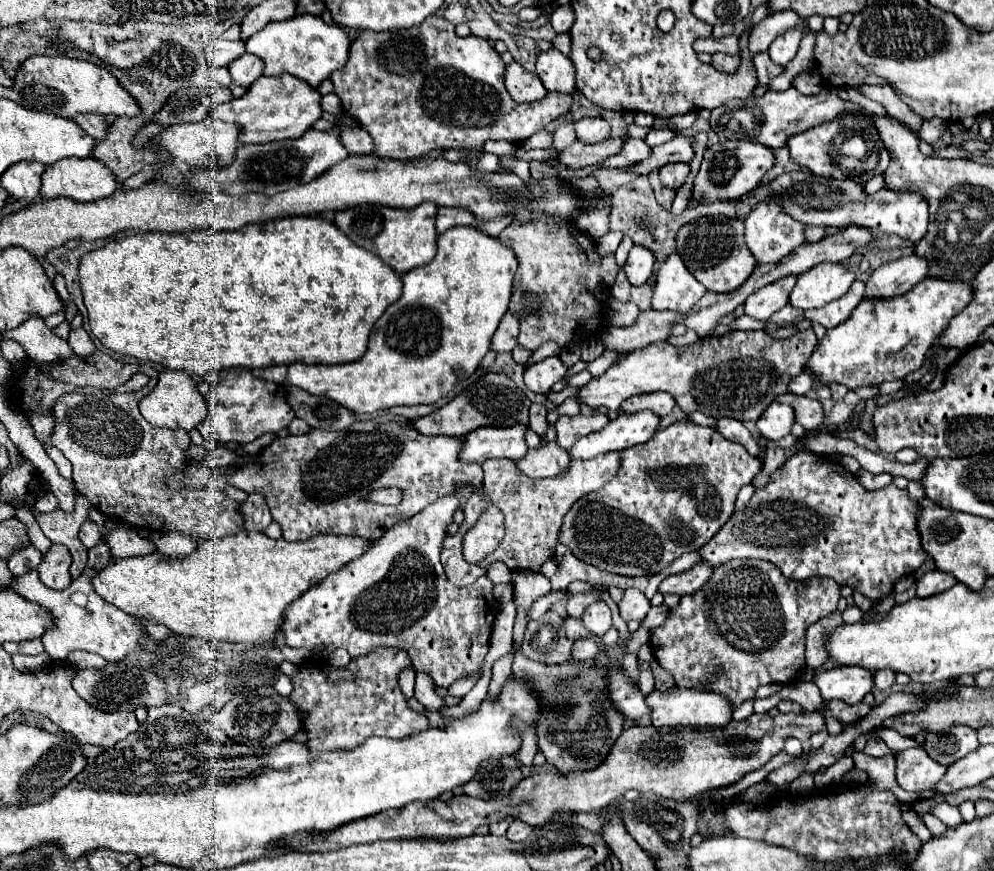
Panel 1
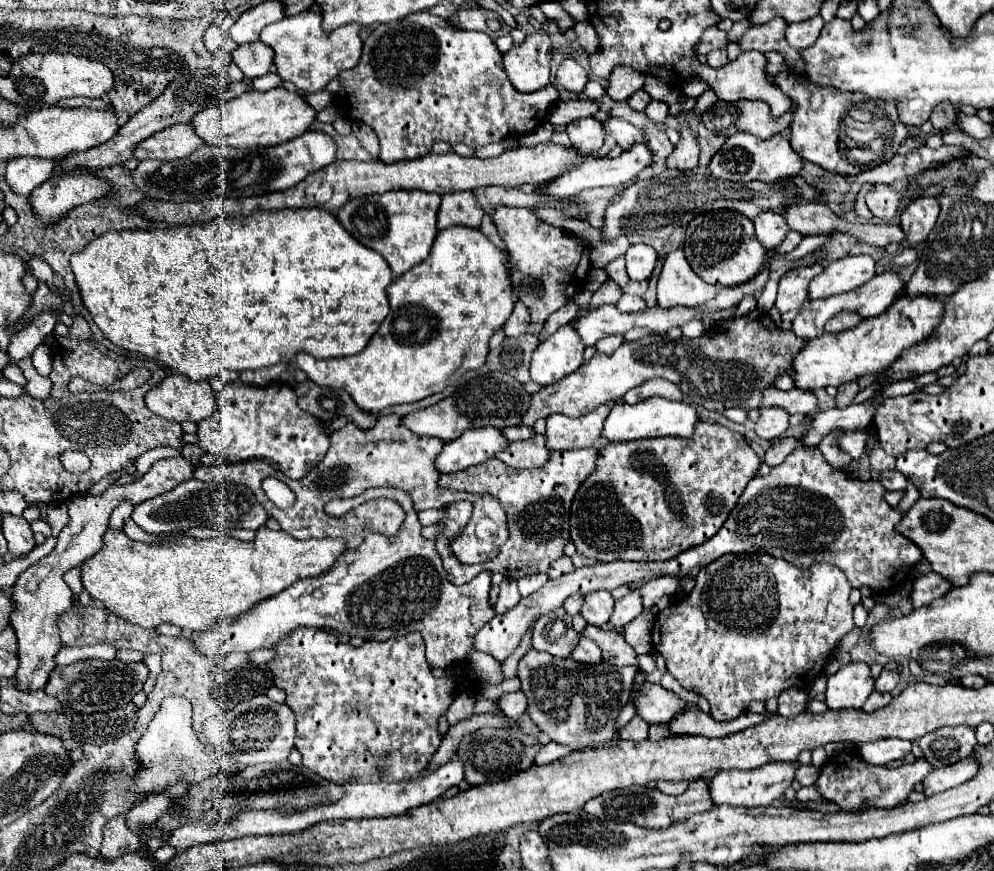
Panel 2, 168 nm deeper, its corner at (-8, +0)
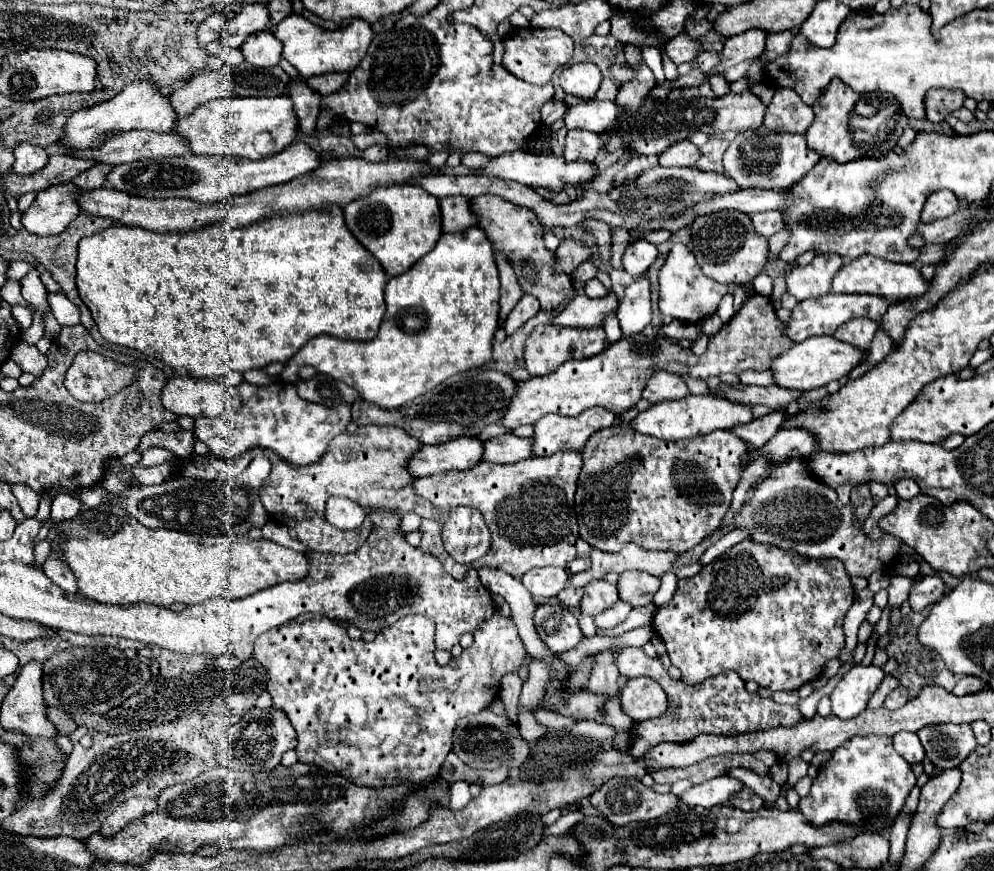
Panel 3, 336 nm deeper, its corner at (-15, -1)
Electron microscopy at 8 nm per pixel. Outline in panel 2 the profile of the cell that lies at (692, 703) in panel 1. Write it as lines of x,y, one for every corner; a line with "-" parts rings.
645,681
637,689
637,693
633,695
633,703
635,703
635,713
647,723
671,721
679,713
685,713
689,709
689,705
675,693
649,681

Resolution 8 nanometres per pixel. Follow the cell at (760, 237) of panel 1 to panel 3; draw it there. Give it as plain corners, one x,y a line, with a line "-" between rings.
760,212
760,214
752,216
752,224
758,234
770,238
772,234
776,234
778,230
784,228
784,218
780,212

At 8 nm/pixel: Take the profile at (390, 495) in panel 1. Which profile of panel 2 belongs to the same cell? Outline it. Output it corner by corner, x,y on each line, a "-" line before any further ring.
369,489
353,499
333,499
325,503
325,509
333,509
333,503
365,503
369,499
393,499
397,501
405,511
405,521
395,537
385,535
369,535
355,551
343,553
337,557
333,567
329,567
319,577
301,579
289,589
267,597
265,601
259,601
253,605
247,613
243,613
237,621
217,621
207,631
191,633
189,641
193,643
195,651
209,659
219,659
221,655
237,653
237,651
255,651
255,649
269,649
273,643
277,643
285,633
293,631
299,625
313,625
319,629
335,629
339,633
345,633
349,637
363,637
365,641
377,639
385,641
389,637
399,637
409,631
419,631
427,645
427,659
431,667
447,667
453,661
463,661
473,649
473,637
485,625
485,621
491,621
495,617
495,611
489,603
489,589
491,589
491,573
481,571
470,583
463,587
457,587
447,581
445,569
441,567
441,557
435,551
435,543
421,537
421,523
417,521
417,511
413,509
413,503
409,495
397,491
397,489

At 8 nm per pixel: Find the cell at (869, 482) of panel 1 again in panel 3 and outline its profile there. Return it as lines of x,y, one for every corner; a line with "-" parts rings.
904,478
904,480
896,482
894,488
896,488
898,498
902,498
902,500
910,500
910,498
914,498
914,496
920,494
920,486
916,484
916,480
906,480

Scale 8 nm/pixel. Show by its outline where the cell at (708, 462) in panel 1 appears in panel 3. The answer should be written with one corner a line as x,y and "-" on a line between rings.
618,422
596,432
584,446
582,458
584,466
576,490
576,516
582,540
602,552
618,552
624,544
634,542
644,550
682,554
720,528
730,510
734,488
750,464
750,448
730,430
714,430
708,438
690,442
664,442
648,434
636,434
628,424

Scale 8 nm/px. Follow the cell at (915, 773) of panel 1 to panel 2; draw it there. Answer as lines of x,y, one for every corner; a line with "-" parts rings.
851,749
851,751
835,753
825,761
825,765
821,767
821,775
815,783
815,789
819,791
819,795
823,799
839,805
841,811
853,813
853,811
861,809
863,805
891,809
891,807
899,805
901,801
905,801
907,795
913,791
915,783
923,781
931,769
933,767
925,759
915,761
915,765
901,765
901,767
893,767
893,769
889,769
887,765
871,765
871,763
863,761
861,755
857,755
857,749

